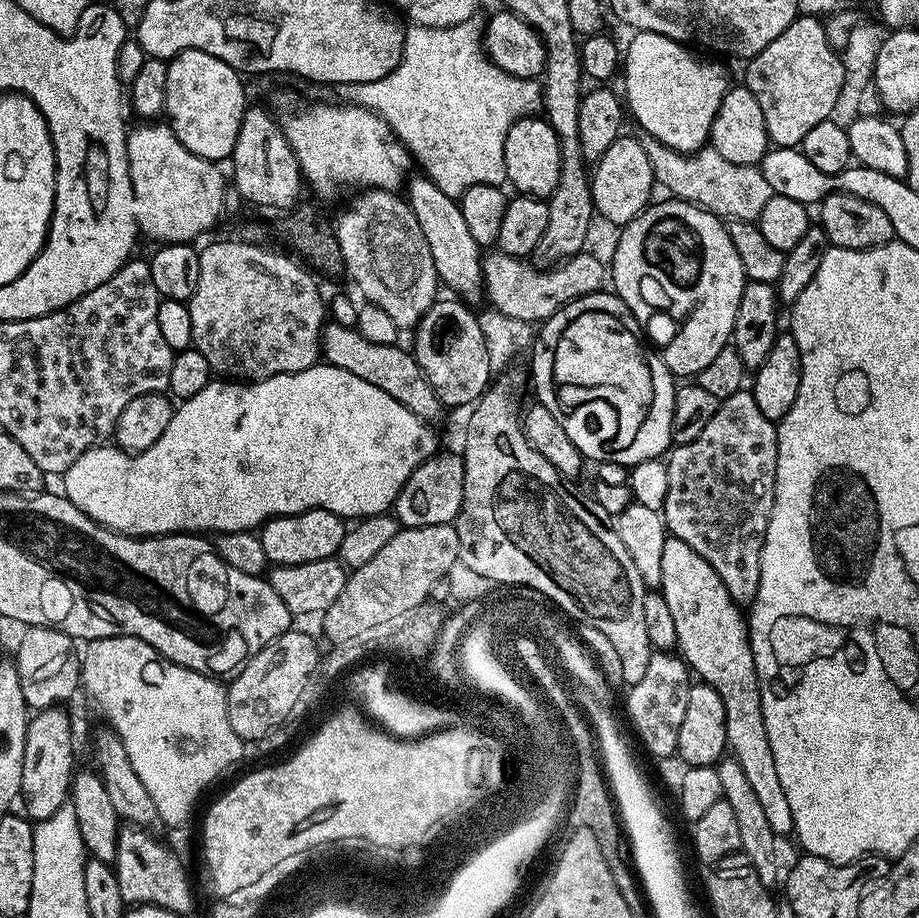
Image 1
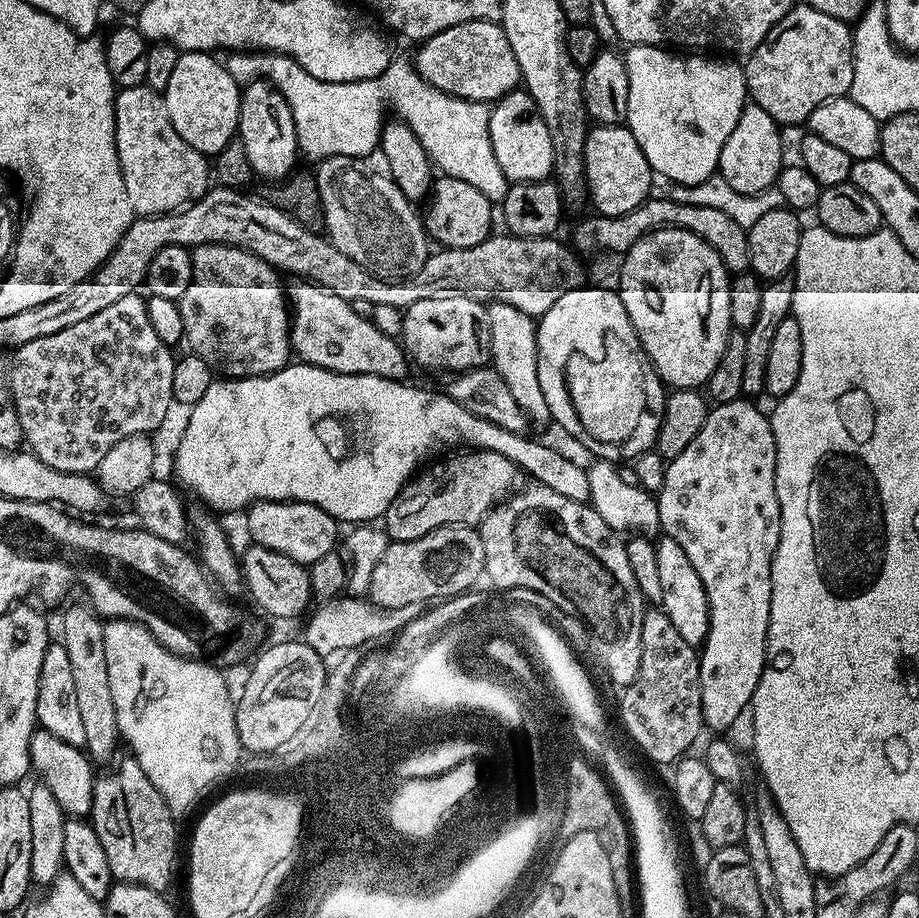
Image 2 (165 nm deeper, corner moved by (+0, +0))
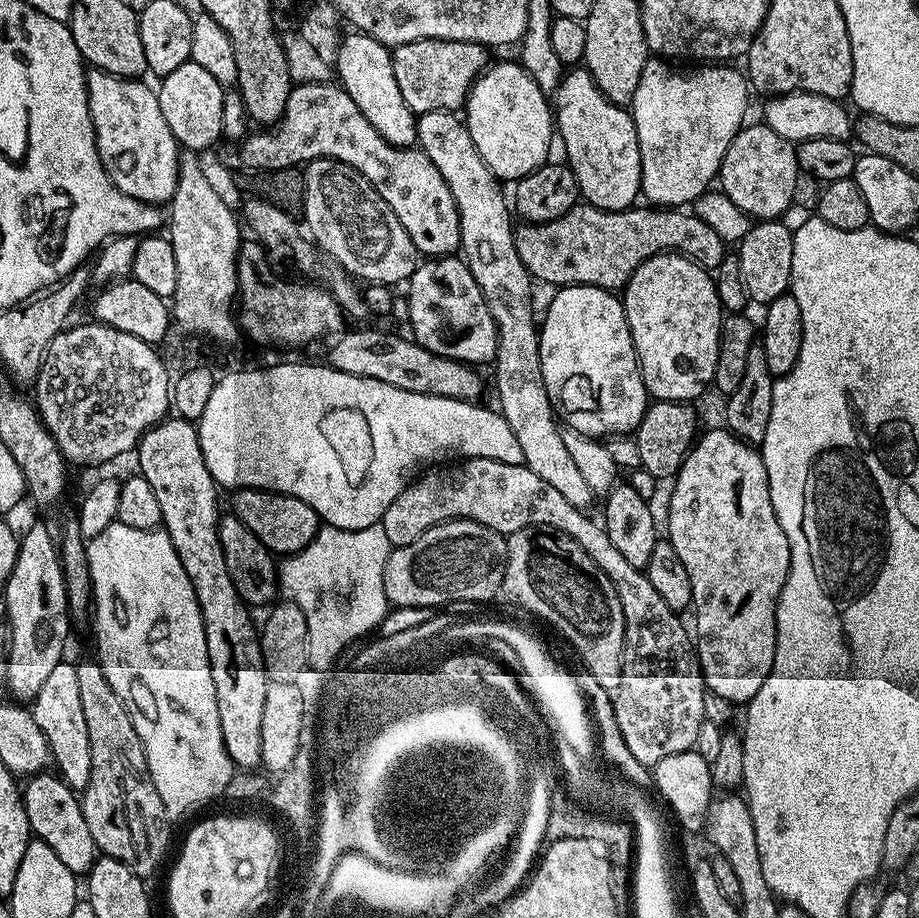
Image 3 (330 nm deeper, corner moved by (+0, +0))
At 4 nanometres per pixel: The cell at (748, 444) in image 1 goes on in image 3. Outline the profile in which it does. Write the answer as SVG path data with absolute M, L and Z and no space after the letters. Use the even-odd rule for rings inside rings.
M727 427L705 431L693 443L691 450L688 451L688 457L684 459L684 465L674 477L666 531L668 531L666 532L666 539L674 546L678 558L682 558L682 563L686 566L686 574L690 574L692 608L694 613L696 612L694 647L696 658L700 661L700 673L704 675L707 691L726 698L733 706L747 705L748 701L754 698L754 694L758 694L758 690L762 690L762 682L766 682L772 669L774 654L776 653L776 603L782 594L782 586L786 582L790 570L790 542L786 538L786 534L774 514L774 506L770 502L770 486L768 485L763 455L753 445L728 431Z

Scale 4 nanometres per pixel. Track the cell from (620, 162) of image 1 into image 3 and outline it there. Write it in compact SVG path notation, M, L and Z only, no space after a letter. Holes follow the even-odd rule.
M576 66L563 73L554 93L554 128L559 143L560 140L564 143L564 152L568 155L566 163L574 170L574 178L578 178L580 195L587 203L607 212L620 212L637 203L641 195L640 147L631 111L627 107L611 104L598 90L587 68Z

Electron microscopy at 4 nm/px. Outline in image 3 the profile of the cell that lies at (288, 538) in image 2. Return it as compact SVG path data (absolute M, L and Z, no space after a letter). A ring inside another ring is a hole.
M238 488L231 493L231 515L236 516L262 542L269 552L287 558L294 552L301 552L303 548L315 538L322 527L320 516L302 498L294 498L290 494L269 492L267 488Z

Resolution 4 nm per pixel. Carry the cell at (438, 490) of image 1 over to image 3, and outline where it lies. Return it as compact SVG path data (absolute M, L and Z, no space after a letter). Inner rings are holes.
M490 458L461 459L447 466L436 466L416 477L407 488L390 502L390 510L386 510L383 518L386 538L392 548L401 548L414 538L418 538L426 530L448 520L473 520L495 532L511 534L533 526L547 526L563 535L574 538L594 558L594 562L614 582L618 598L622 602L624 615L624 661L622 662L622 678L614 690L612 705L618 718L618 730L622 730L622 738L626 738L626 747L630 754L638 758L638 762L654 766L662 762L662 758L670 758L670 754L691 752L696 747L698 730L706 721L704 718L704 694L706 685L704 675L700 673L700 661L696 658L693 637L684 629L681 617L666 602L662 602L658 590L650 586L650 578L641 569L630 566L625 556L614 547L614 542L606 534L599 523L588 517L583 508L575 508L550 482L538 478L534 470L522 464L507 464Z

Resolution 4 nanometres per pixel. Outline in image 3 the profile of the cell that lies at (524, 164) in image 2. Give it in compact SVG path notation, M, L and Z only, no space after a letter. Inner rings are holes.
M496 64L484 69L472 84L466 101L466 123L470 130L470 138L474 138L474 146L478 146L478 154L482 154L482 162L490 166L490 170L501 181L515 182L541 168L549 159L548 147L554 144L554 112L546 93L530 78L523 64Z

